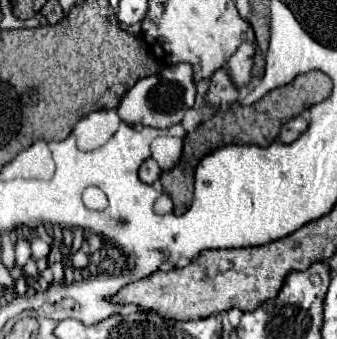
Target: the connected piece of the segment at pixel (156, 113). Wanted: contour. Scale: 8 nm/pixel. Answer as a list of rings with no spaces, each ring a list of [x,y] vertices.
[[[188,64],[168,66],[160,74],[138,80],[138,84],[134,84],[134,88],[130,88],[126,92],[126,96],[122,98],[116,112],[118,112],[120,120],[128,126],[144,124],[144,126],[152,126],[152,128],[170,128],[178,122],[182,122],[184,112],[188,108],[192,108],[194,94],[196,94],[196,86],[192,80],[192,68]]]

